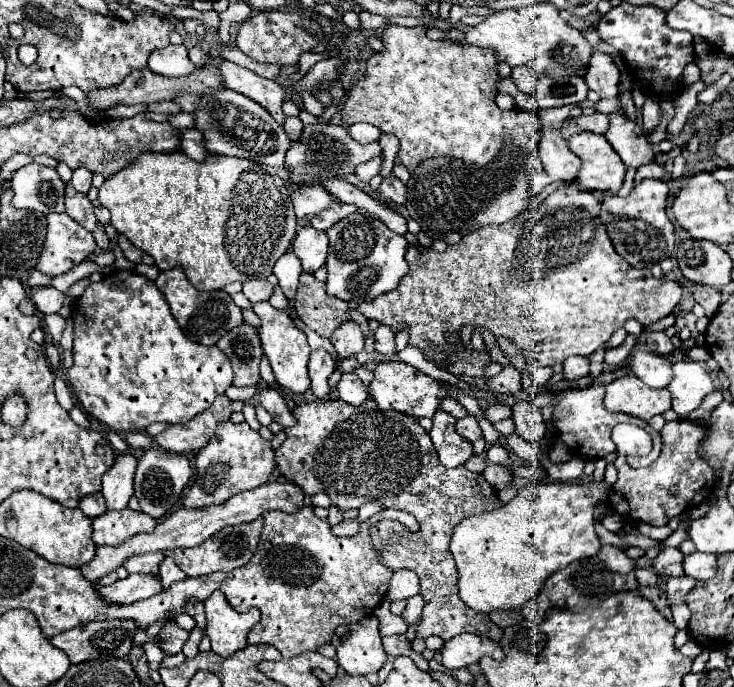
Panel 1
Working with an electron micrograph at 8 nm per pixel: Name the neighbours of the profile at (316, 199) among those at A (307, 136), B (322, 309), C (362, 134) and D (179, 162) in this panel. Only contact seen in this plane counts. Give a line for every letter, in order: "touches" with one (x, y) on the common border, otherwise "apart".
A: touches (302, 183)
B: apart
C: apart
D: touches (290, 197)

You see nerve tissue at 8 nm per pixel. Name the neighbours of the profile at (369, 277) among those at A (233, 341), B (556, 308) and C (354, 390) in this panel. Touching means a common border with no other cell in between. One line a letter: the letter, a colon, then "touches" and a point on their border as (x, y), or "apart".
A: apart
B: touches (396, 285)
C: apart

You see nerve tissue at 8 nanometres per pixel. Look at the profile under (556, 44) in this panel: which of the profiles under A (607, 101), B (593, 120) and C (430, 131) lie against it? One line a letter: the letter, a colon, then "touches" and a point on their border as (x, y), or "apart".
A: touches (588, 62)
B: apart
C: touches (485, 48)

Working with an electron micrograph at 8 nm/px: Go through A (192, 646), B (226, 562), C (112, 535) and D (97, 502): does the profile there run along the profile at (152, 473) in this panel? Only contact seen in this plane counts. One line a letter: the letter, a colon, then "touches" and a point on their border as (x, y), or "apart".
A: apart
B: apart
C: touches (150, 515)
D: apart

